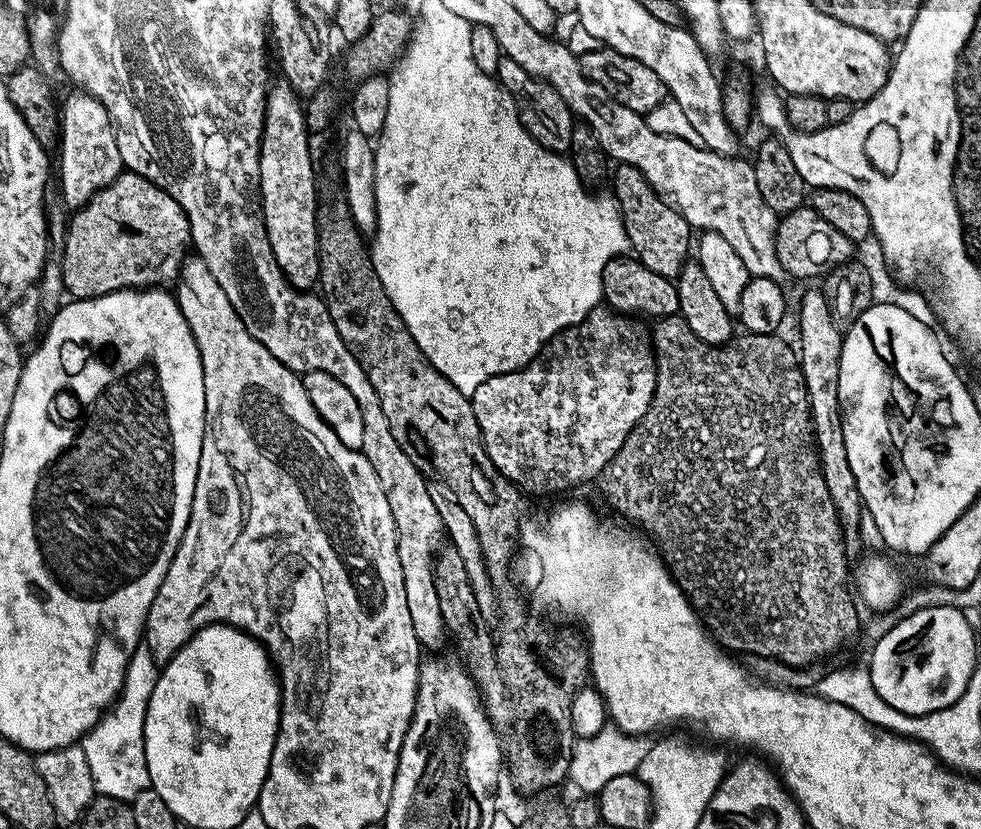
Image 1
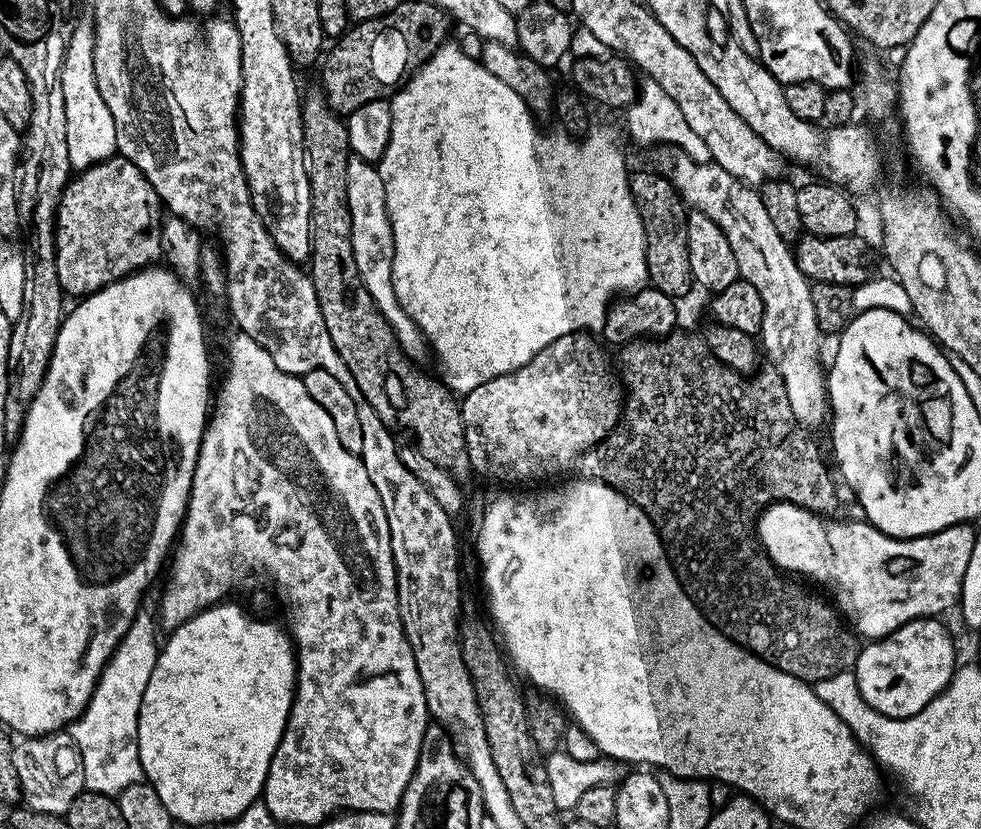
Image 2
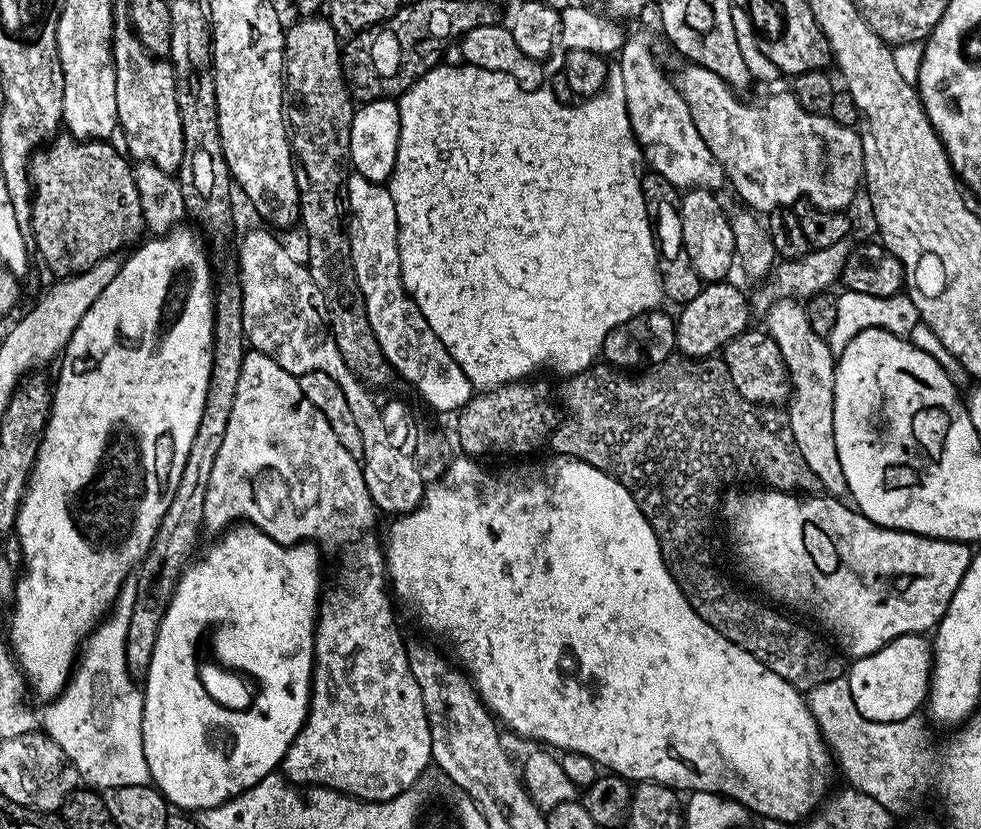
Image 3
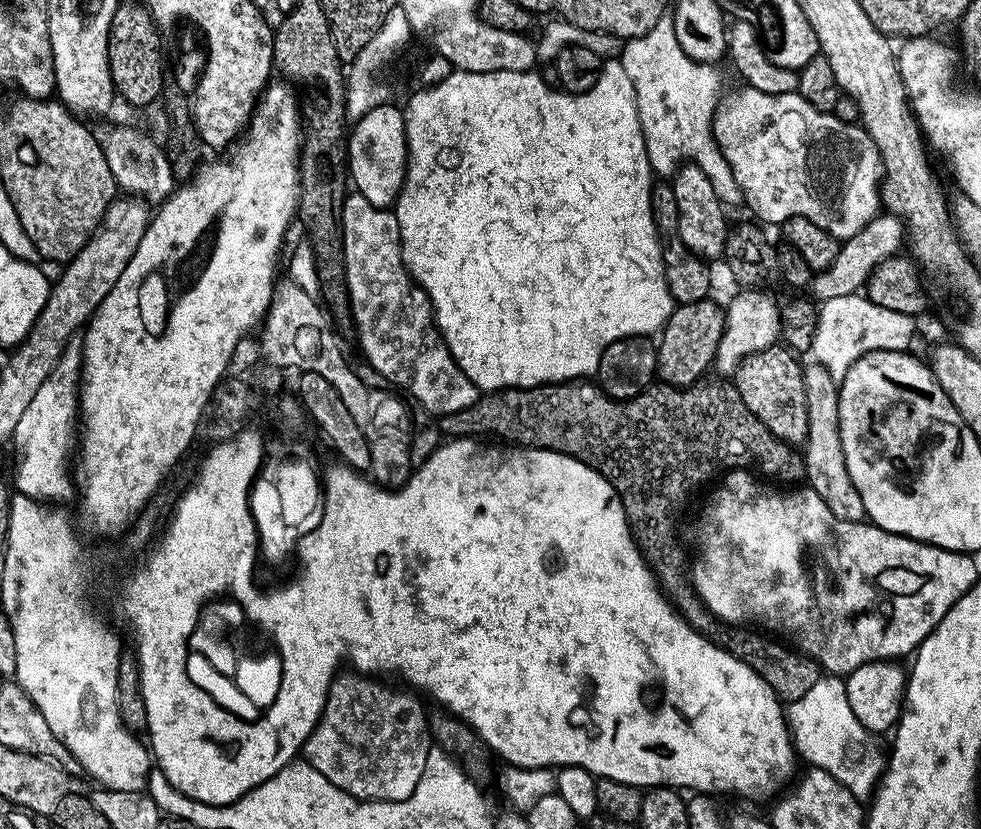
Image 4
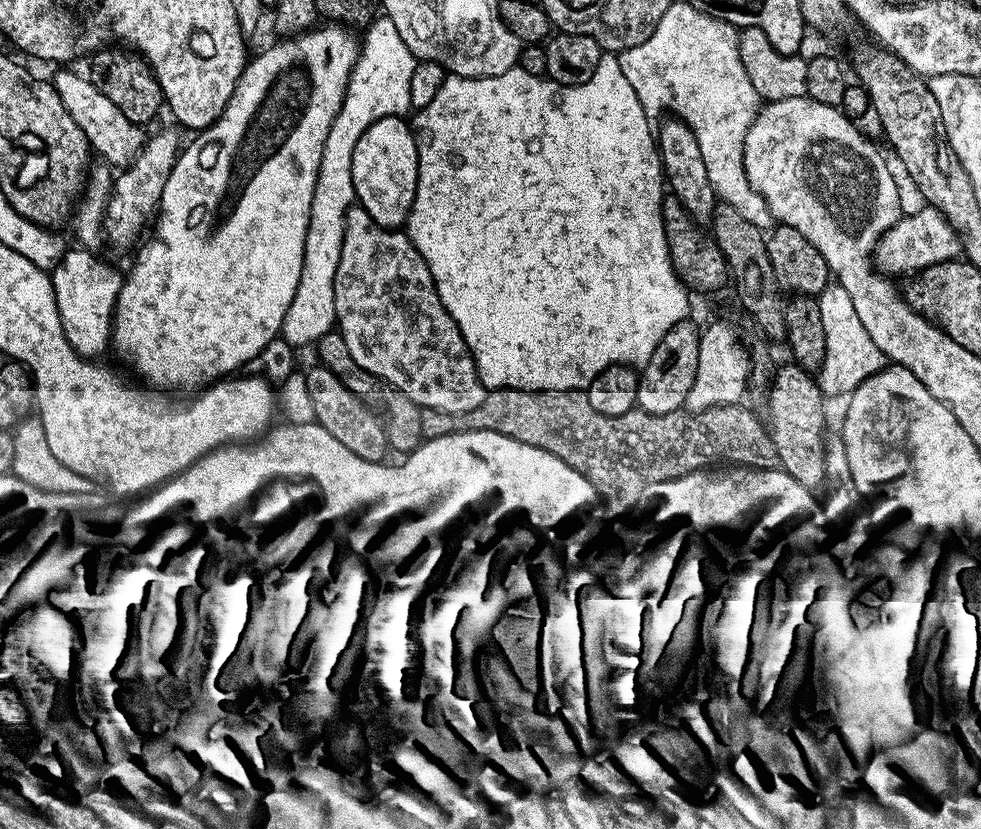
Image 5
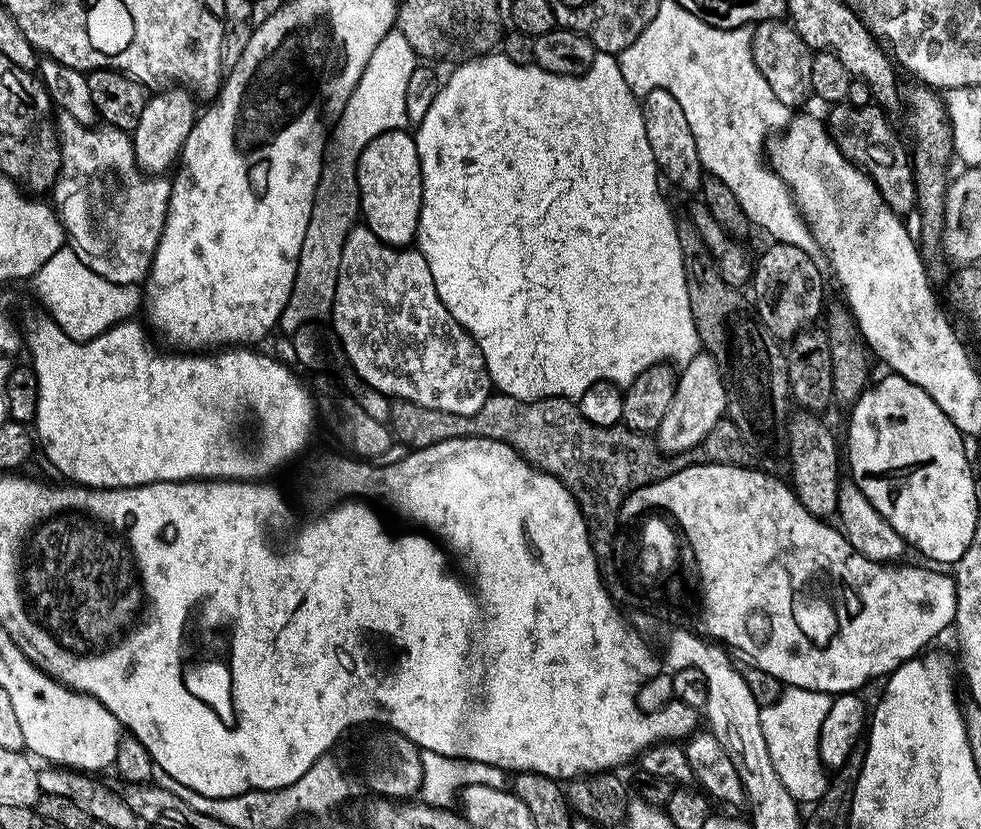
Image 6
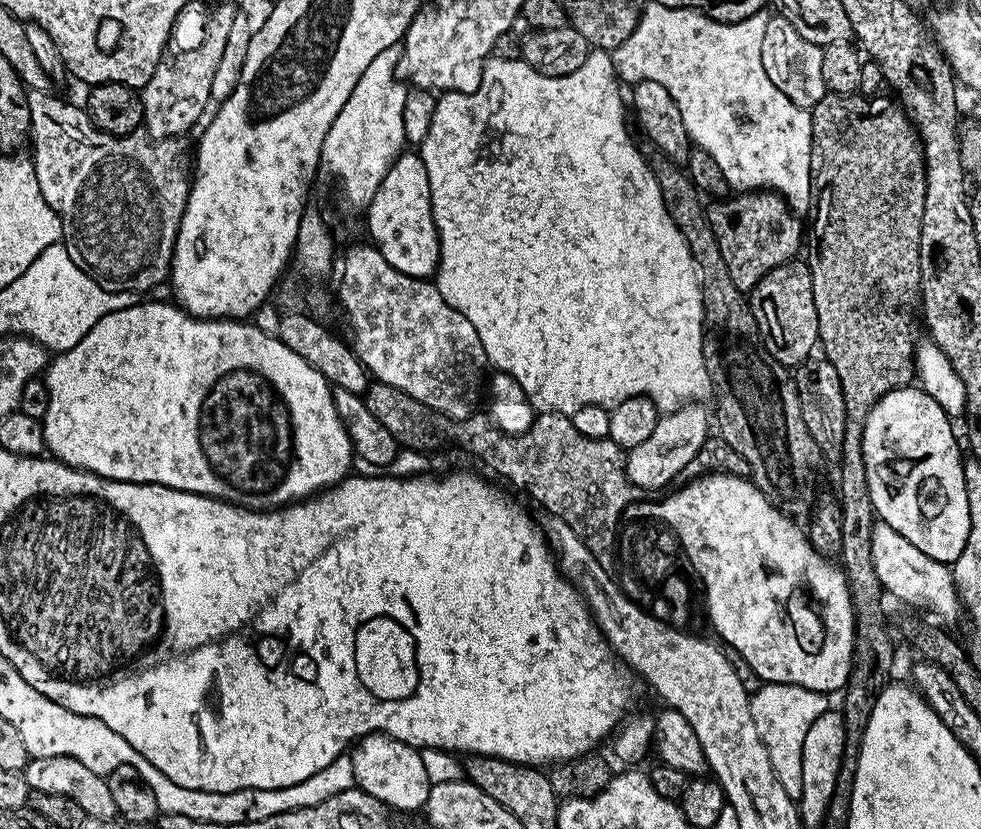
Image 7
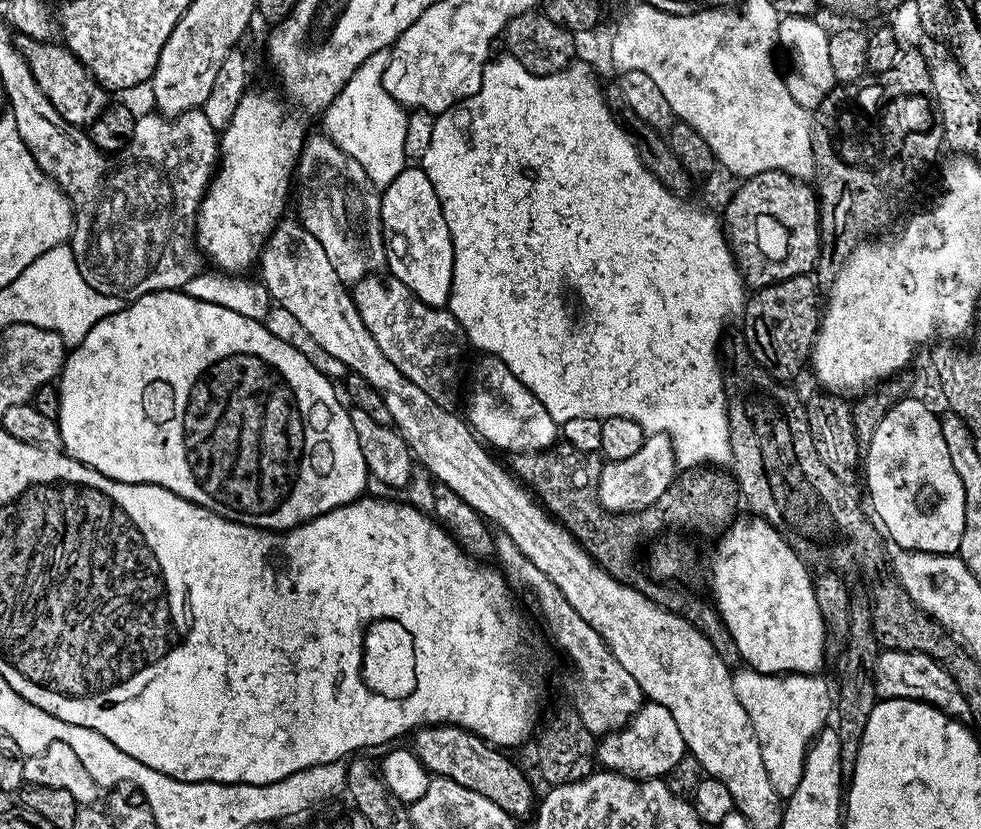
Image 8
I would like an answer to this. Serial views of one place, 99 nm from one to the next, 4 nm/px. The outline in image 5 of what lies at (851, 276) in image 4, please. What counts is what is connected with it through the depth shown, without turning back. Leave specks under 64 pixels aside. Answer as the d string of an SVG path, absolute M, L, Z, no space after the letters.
M924 206L913 216L901 215L899 220L880 235L874 249L874 264L881 273L896 278L899 272L918 274L924 268L955 260L961 255L961 237L950 222L936 208Z

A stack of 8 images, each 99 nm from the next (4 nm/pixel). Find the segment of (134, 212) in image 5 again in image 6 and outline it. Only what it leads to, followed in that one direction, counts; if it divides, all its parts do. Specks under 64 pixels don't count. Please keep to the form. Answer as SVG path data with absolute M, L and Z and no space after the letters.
M169 86L149 95L146 110L138 118L136 131L131 133L134 154L140 167L148 174L164 174L179 161L190 130L196 125L198 115L197 101L191 92L183 86Z

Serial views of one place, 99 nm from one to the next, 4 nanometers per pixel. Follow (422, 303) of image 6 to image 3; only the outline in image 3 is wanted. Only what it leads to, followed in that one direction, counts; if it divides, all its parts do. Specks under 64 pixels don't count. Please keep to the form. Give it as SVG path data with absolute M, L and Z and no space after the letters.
M357 172L348 177L348 237L354 278L358 278L370 330L374 330L378 346L382 346L386 362L434 411L459 413L472 401L474 389L470 378L462 374L462 366L454 362L434 330L430 330L430 322L422 318L422 310L418 310L404 288L400 277L398 214L394 210L394 198L384 184L370 182Z

